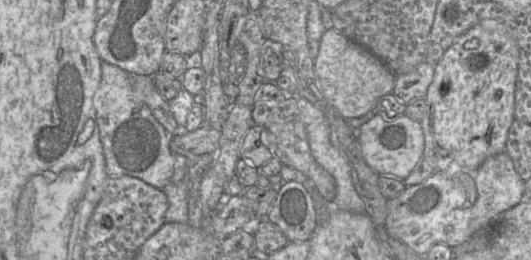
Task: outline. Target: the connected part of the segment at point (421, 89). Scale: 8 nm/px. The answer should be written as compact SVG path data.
M423 61L411 71L396 76L392 94L405 106L415 99L425 98L434 69L435 65Z

